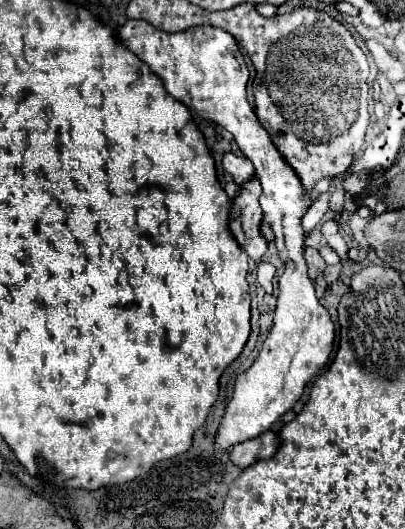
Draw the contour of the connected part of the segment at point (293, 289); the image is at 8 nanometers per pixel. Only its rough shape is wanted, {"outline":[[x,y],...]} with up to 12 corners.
{"outline":[[117,29],[166,91],[230,131],[284,273],[214,451],[258,437],[326,365],[334,323],[304,261],[310,193],[246,99],[228,31]]}

